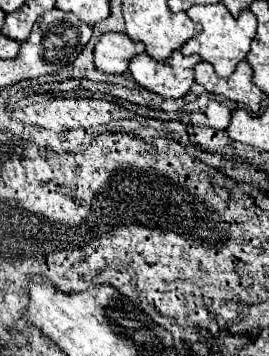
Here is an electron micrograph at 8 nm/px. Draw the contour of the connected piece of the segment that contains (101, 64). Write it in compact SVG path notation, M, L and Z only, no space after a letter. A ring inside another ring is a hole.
M109 32L109 34L103 34L95 44L95 68L103 74L125 74L131 56L137 56L143 52L145 52L145 46L141 42L133 42L127 34Z

